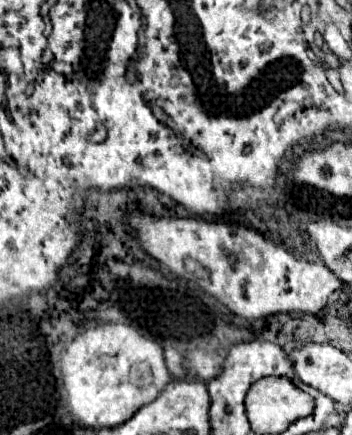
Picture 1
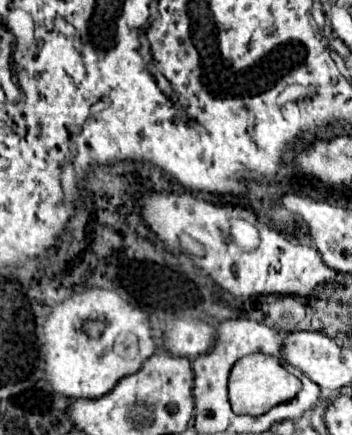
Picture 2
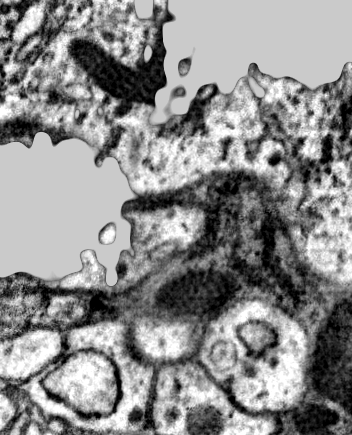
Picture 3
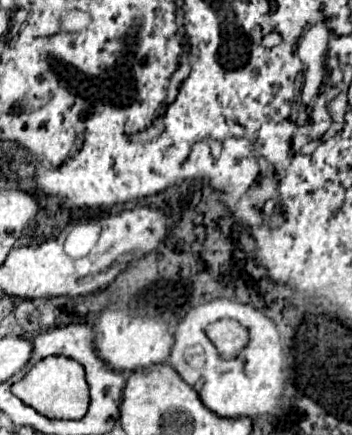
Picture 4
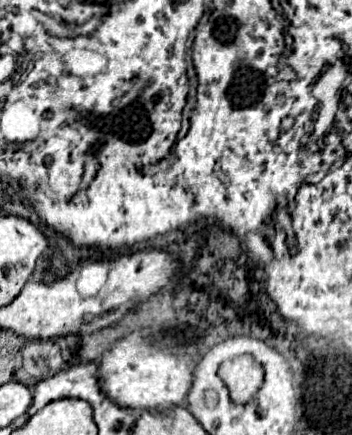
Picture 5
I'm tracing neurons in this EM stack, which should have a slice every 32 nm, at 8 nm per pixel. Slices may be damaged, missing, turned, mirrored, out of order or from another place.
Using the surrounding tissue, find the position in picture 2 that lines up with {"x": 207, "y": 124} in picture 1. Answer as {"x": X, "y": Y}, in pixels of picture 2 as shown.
{"x": 211, "y": 100}

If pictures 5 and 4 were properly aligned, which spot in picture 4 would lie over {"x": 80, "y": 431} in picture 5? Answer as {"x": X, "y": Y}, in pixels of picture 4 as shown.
{"x": 73, "y": 391}

